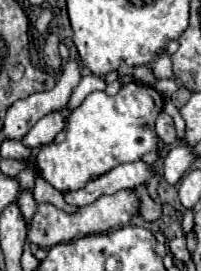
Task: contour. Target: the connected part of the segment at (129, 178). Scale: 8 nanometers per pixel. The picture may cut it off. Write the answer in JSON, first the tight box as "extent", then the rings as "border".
{"extent":[63,161,153,207],"border":[[[135,161],[135,163],[119,165],[107,173],[91,179],[83,189],[63,193],[63,197],[65,197],[67,205],[83,207],[83,205],[93,203],[99,195],[111,195],[121,189],[137,189],[141,183],[149,181],[151,175],[153,175],[153,165]]]}

